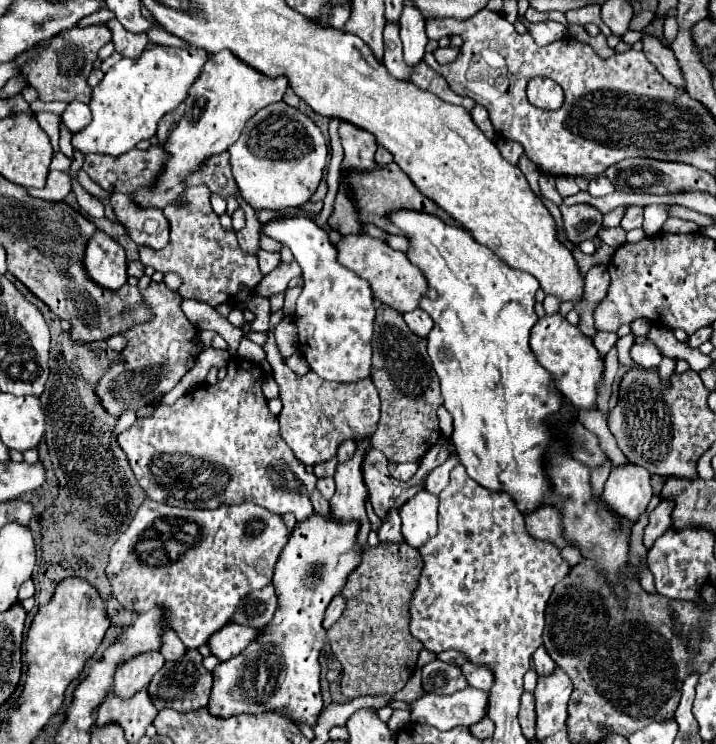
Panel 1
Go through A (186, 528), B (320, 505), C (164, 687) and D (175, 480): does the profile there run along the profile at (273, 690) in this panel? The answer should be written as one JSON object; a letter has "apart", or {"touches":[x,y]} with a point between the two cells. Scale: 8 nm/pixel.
{"A":{"touches":[278,559]},"B":{"touches":[321,515]},"C":{"touches":[211,688]},"D":{"touches":[307,518]}}

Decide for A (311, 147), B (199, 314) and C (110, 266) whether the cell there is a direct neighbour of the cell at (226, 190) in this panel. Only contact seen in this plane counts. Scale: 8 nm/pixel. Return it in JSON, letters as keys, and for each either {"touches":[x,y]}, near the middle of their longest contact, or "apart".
{"A":{"touches":[232,174]},"B":"apart","C":"apart"}

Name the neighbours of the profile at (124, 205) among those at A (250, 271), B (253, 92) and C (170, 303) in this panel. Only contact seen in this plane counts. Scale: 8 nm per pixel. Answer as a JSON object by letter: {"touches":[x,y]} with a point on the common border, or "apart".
{"A":{"touches":[169,234]},"B":{"touches":[144,206]},"C":"apart"}

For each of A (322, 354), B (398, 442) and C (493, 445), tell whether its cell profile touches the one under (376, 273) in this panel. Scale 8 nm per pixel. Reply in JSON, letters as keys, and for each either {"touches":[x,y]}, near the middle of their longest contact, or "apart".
{"A":{"touches":[354,272]},"B":{"touches":[393,308]},"C":{"touches":[419,269]}}

